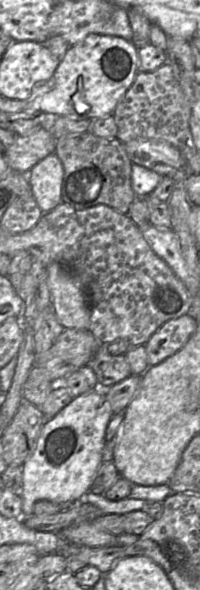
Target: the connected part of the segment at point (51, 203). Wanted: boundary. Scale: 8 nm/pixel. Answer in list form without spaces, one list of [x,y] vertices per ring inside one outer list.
[[[55,153],[46,156],[28,172],[32,195],[43,213],[62,202],[63,175],[62,162]]]

